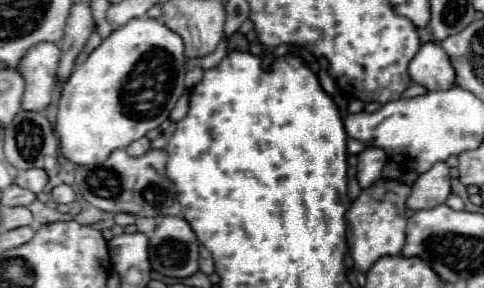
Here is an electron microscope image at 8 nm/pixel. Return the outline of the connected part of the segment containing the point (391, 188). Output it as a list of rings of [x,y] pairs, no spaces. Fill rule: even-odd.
[[[379,180],[375,186],[363,190],[359,198],[347,210],[347,242],[351,256],[355,260],[357,272],[367,272],[379,258],[383,256],[397,256],[401,254],[405,242],[405,200],[411,192],[409,186],[393,182],[393,180]]]

